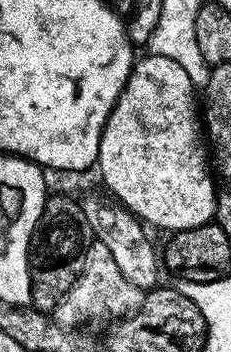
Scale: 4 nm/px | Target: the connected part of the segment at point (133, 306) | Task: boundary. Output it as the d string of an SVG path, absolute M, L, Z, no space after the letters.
M94 239L89 246L89 262L86 264L83 274L75 282L75 286L71 286L71 290L59 302L59 306L53 309L51 315L58 324L62 324L64 328L70 330L80 329L82 326L89 326L92 320L105 320L108 316L112 318L128 318L134 312L139 310L141 303L145 301L145 292L139 286L131 286L131 282L127 282L127 278L123 278L122 271L115 263L115 258L111 258L111 250L107 250L107 246L103 246L103 242Z

